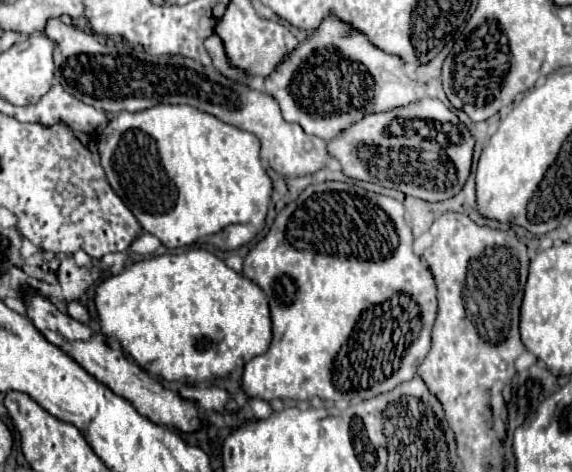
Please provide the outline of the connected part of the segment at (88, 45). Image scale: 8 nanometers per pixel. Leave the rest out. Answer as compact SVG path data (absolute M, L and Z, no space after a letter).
M49 19L45 33L55 41L55 81L85 105L113 115L121 111L139 113L161 103L191 105L241 131L257 135L261 141L261 157L271 163L271 169L287 177L311 175L331 159L325 141L307 135L297 123L285 121L279 103L271 95L247 83L231 81L217 69L203 67L199 61L179 55L149 55L141 45L135 45L133 53L125 57L115 45L103 45L95 41L91 33L69 27L59 19Z

